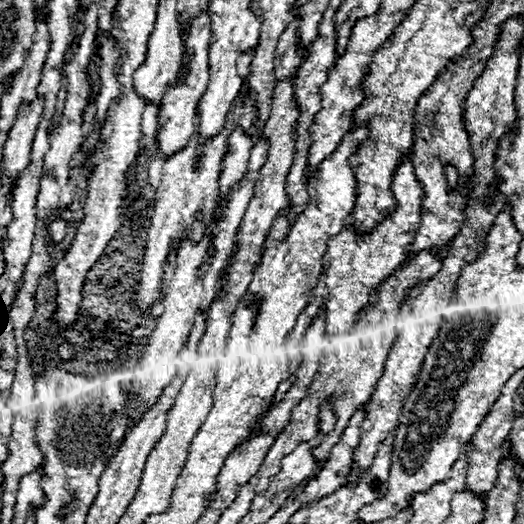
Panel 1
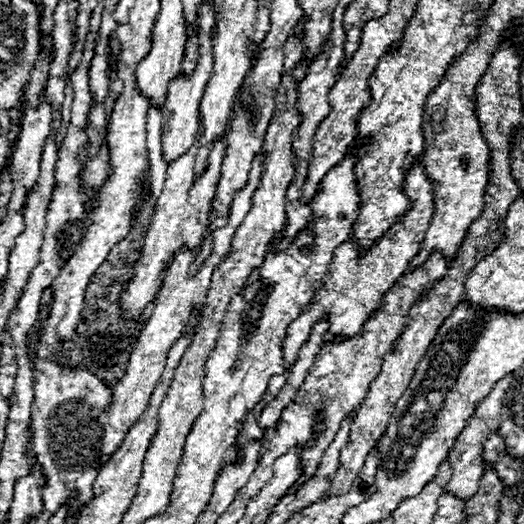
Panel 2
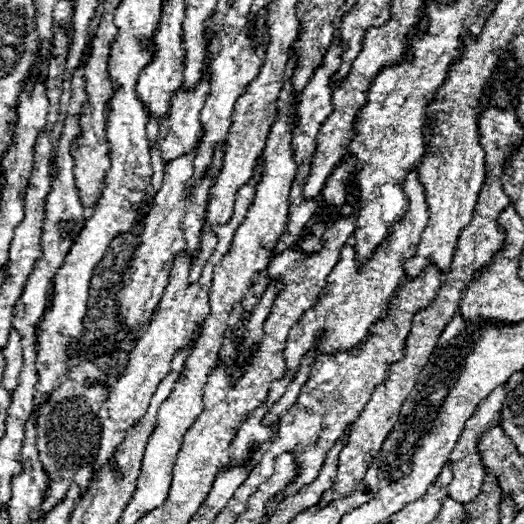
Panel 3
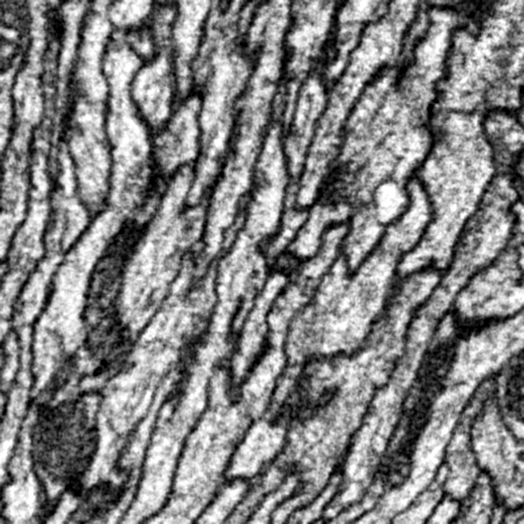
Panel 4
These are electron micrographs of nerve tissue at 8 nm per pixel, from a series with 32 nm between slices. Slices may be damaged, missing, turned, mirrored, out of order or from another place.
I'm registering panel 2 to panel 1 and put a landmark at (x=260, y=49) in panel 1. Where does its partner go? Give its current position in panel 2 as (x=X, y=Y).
(x=270, y=36)

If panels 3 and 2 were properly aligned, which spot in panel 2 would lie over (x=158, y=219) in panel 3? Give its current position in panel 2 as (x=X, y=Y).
(x=158, y=225)

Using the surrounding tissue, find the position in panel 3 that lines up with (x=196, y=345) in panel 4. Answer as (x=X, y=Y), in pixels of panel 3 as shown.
(x=189, y=359)

